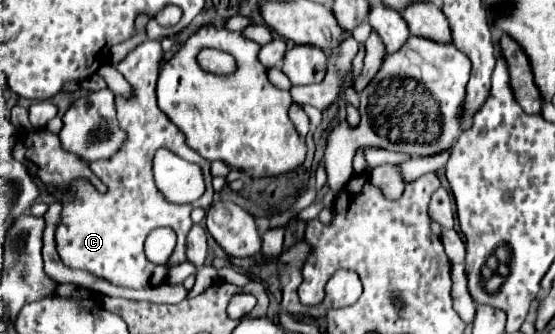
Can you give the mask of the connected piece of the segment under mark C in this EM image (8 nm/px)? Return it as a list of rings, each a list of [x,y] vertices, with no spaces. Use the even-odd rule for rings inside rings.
[[[143,41],[117,65],[117,71],[133,85],[135,97],[117,97],[117,119],[121,119],[121,127],[129,135],[125,141],[125,149],[121,149],[121,153],[117,153],[117,157],[111,157],[109,161],[95,161],[91,165],[91,169],[97,171],[97,177],[107,183],[107,193],[97,193],[91,183],[84,179],[77,179],[67,191],[55,191],[49,185],[49,191],[55,193],[63,203],[63,219],[57,229],[57,251],[61,255],[61,261],[71,269],[83,269],[99,279],[109,281],[111,285],[129,289],[145,289],[149,285],[161,285],[167,281],[169,267],[179,265],[187,259],[185,237],[193,225],[193,207],[207,209],[213,203],[211,161],[199,157],[199,153],[185,143],[185,135],[181,133],[181,129],[177,129],[177,125],[173,125],[157,107],[155,83],[161,57],[163,51],[159,41]],[[159,147],[167,147],[175,155],[201,165],[205,175],[205,193],[199,201],[195,201],[195,205],[169,203],[163,193],[159,193],[153,179],[153,155]],[[157,227],[171,227],[177,233],[177,245],[165,265],[147,261],[143,251],[145,237]]]

